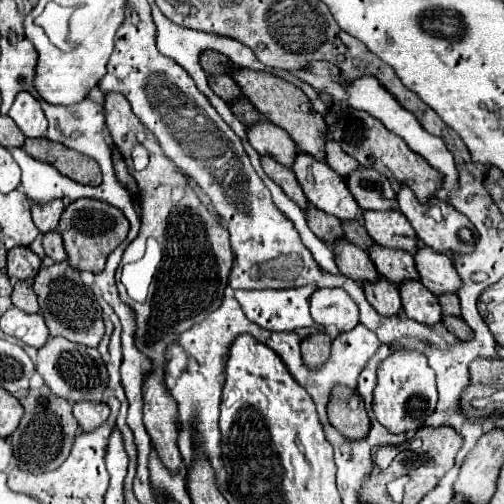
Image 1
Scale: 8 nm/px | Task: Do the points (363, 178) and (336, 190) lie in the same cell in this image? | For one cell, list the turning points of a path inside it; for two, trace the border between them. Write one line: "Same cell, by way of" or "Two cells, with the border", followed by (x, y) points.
Two cells, with the border (346, 179), (346, 185), (349, 187), (357, 204), (362, 208), (362, 211)

